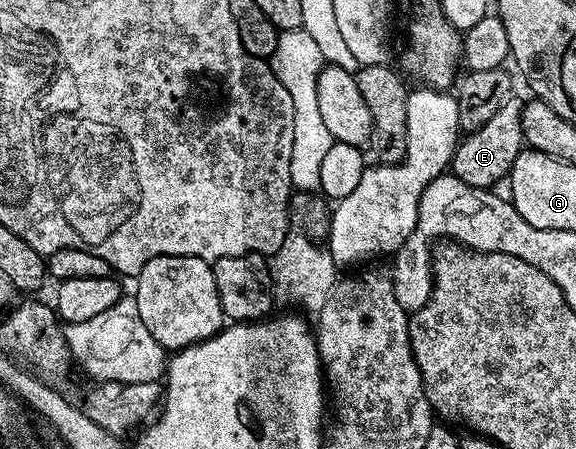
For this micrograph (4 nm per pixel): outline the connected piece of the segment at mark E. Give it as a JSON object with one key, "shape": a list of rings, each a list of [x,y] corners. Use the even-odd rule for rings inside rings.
{"shape":[[[512,99],[475,132],[468,132],[458,142],[455,155],[451,160],[449,169],[454,176],[459,177],[465,183],[469,183],[478,189],[490,189],[502,177],[508,176],[517,159],[517,155],[525,148],[523,132],[521,131],[521,111],[523,105],[518,100]]]}

